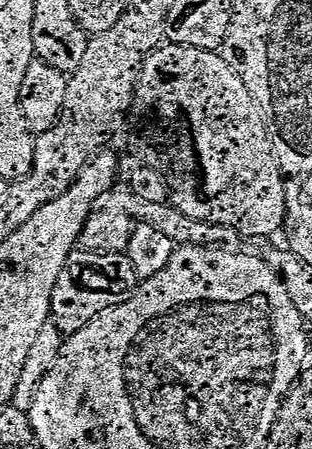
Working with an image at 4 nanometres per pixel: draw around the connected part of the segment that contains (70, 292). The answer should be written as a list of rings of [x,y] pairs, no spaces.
[[[76,250],[68,258],[52,294],[52,322],[63,334],[84,330],[101,312],[129,300],[138,291],[139,283],[129,256]]]

